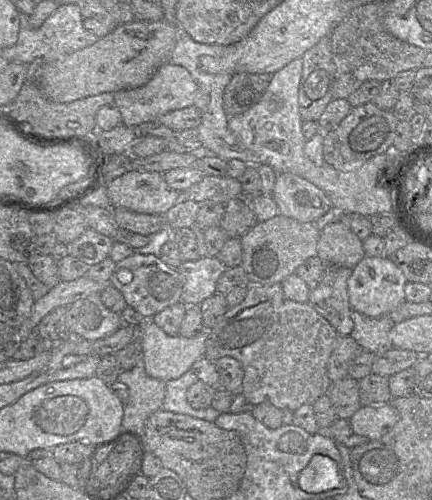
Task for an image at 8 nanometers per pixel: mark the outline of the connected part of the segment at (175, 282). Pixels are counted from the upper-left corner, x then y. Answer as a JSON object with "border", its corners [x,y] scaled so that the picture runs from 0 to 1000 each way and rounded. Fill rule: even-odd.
{"border":[[[310,506],[269,526],[252,568],[278,582],[294,612],[303,612],[336,636],[350,638],[382,616],[419,602],[426,552],[414,536],[396,536],[366,512]]]}

